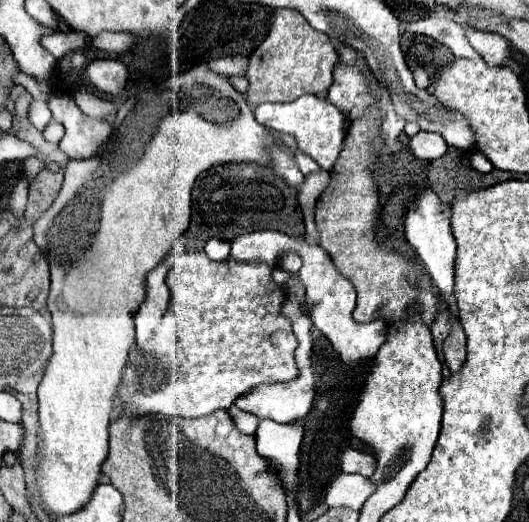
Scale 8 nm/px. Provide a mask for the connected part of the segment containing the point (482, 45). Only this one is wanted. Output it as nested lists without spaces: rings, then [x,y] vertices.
[[[468,25],[466,37],[468,37],[470,45],[484,57],[484,61],[488,65],[504,65],[504,59],[510,57],[508,41],[498,33],[480,31],[480,29],[474,29]]]

